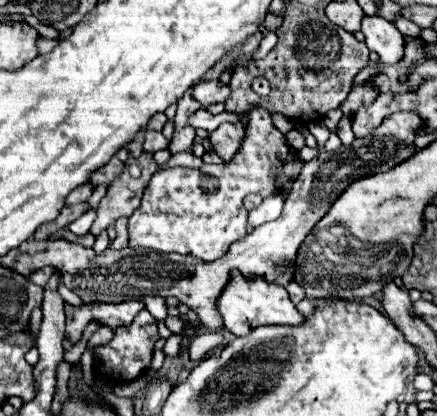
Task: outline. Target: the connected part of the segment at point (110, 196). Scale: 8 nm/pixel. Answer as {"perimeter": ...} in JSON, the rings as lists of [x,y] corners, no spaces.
{"perimeter":[[[142,152],[138,158],[128,158],[122,176],[108,186],[108,192],[98,206],[98,216],[90,232],[98,236],[102,230],[112,226],[118,218],[132,216],[132,212],[140,204],[146,184],[150,182],[156,170],[158,170],[158,164],[148,152]]]}

